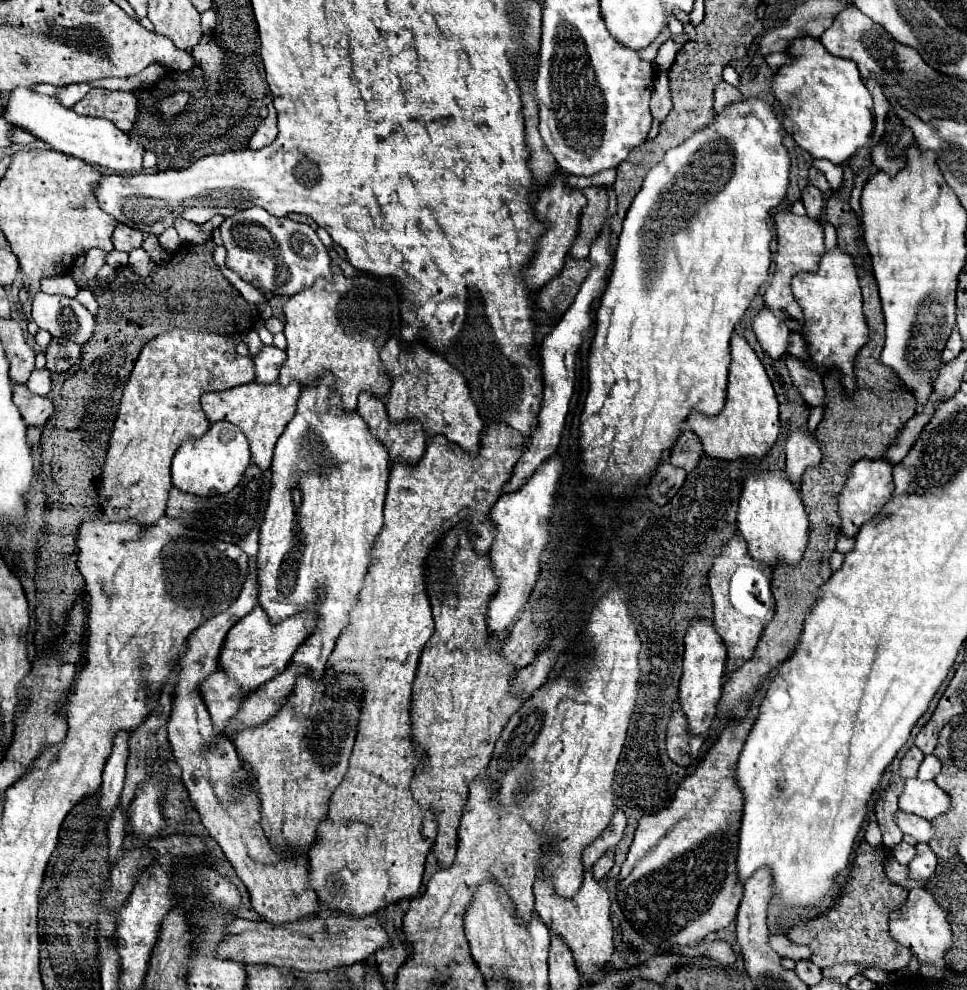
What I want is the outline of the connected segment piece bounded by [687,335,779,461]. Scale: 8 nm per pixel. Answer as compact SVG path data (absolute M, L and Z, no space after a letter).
M733 335L731 339L731 367L725 409L715 417L691 413L687 423L701 439L705 455L713 459L737 461L745 457L765 457L775 445L779 437L779 403L765 367L743 337Z

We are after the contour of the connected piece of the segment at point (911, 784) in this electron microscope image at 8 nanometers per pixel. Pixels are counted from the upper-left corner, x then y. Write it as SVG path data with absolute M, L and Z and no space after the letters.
M907 779L905 789L899 797L899 809L905 813L919 815L927 821L947 813L951 807L951 797L935 785L935 781L923 783L919 779Z

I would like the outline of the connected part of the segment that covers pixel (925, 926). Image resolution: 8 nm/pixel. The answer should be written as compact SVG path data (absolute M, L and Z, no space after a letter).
M911 889L907 901L899 909L891 911L889 933L899 945L907 947L911 951L911 955L917 957L919 963L929 963L929 965L937 965L937 967L947 965L945 953L951 947L949 913L925 889Z

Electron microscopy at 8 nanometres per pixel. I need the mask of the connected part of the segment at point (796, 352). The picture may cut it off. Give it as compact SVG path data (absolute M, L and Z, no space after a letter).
M791 333L789 335L789 345L787 345L787 353L797 357L799 361L807 363L809 357L807 357L807 345L805 345L805 339L801 337L801 333Z

